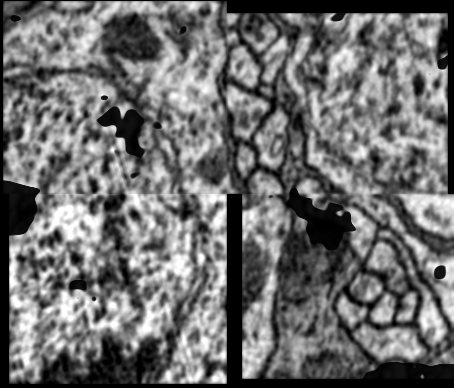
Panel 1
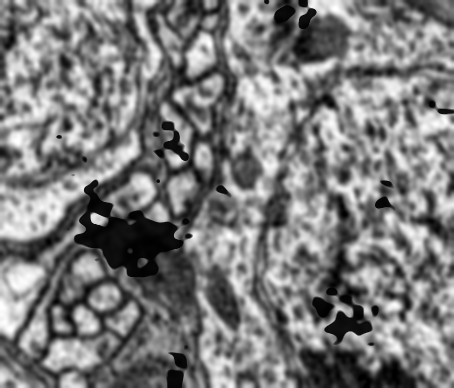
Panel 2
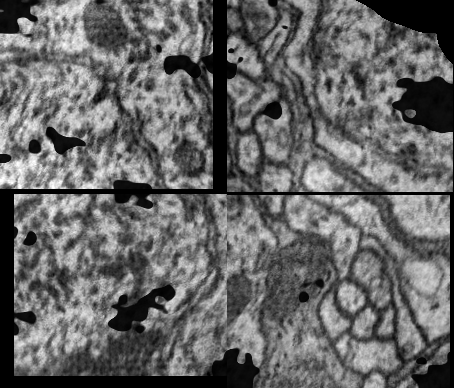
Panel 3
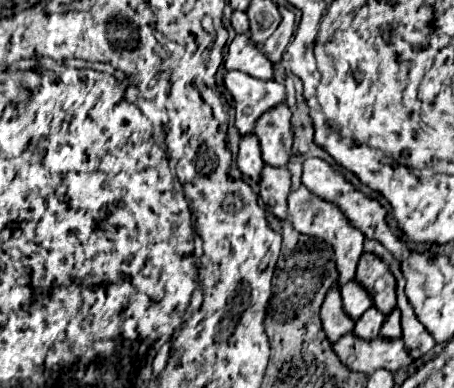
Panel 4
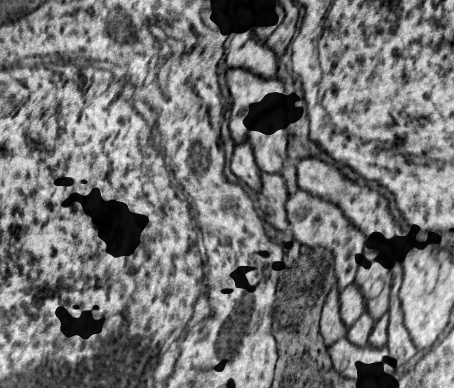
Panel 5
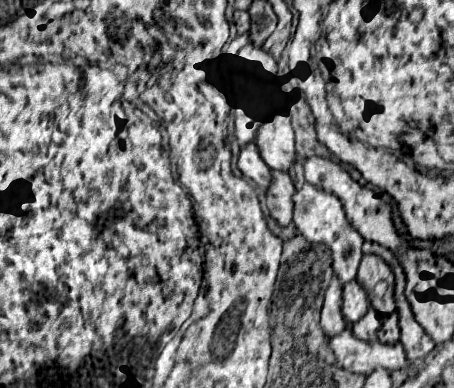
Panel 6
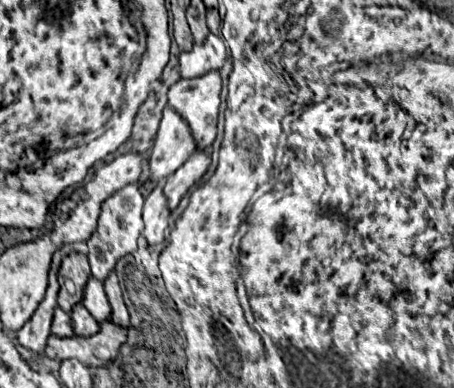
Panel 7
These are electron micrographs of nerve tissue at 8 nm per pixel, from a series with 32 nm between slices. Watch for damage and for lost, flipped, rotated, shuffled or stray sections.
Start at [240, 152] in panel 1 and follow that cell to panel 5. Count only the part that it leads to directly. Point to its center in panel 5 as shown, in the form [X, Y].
[244, 168]

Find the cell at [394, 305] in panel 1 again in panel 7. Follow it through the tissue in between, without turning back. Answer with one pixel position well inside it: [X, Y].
[84, 324]

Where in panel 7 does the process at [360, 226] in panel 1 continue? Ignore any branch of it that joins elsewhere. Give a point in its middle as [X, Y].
[120, 221]

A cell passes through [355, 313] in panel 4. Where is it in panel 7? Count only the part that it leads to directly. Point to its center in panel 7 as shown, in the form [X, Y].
[94, 299]

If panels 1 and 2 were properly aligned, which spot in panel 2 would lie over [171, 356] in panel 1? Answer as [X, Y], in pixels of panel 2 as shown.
[290, 364]

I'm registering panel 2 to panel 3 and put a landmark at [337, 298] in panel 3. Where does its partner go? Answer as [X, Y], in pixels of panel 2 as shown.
[120, 298]

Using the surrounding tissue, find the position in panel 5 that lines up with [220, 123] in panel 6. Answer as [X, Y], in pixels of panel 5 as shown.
[214, 124]

